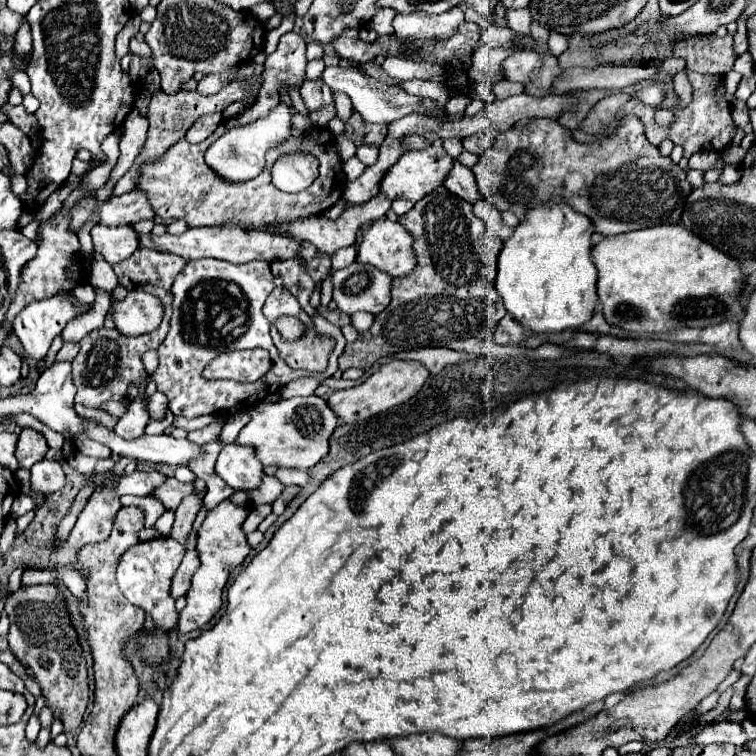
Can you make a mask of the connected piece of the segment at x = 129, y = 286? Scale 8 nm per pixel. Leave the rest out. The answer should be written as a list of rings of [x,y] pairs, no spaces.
[[[138,248],[130,258],[114,264],[112,268],[118,276],[118,284],[126,290],[144,290],[160,298],[162,306],[170,306],[170,286],[184,266],[186,260],[182,260],[182,256]]]

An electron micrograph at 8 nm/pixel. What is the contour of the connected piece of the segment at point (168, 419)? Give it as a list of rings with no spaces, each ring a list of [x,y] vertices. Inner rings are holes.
[[[166,408],[164,418],[162,418],[162,420],[154,420],[154,418],[152,418],[152,420],[148,422],[148,426],[146,426],[146,432],[148,432],[148,434],[162,434],[162,432],[172,424],[172,418],[174,418],[174,416],[170,416],[170,410]]]

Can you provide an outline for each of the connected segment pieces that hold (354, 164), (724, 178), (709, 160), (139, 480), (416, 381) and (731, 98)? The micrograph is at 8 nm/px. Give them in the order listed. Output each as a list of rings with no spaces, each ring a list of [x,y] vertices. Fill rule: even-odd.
[[[356,156],[343,162],[342,169],[349,181],[353,181],[358,178],[366,166],[360,162]]]
[[[736,165],[724,166],[724,170],[722,170],[722,174],[720,174],[718,182],[721,184],[733,184],[740,180],[741,177],[742,170],[740,168],[736,168]]]
[[[698,152],[698,154],[692,155],[688,166],[694,168],[694,170],[704,170],[706,172],[716,166],[718,158],[718,152]]]
[[[136,470],[134,474],[130,476],[122,476],[118,480],[118,494],[134,494],[134,496],[148,496],[152,494],[158,486],[162,486],[162,482],[166,480],[166,474],[158,472],[158,470],[150,470],[150,472],[144,472],[144,470]]]
[[[392,358],[390,362],[382,364],[380,370],[376,374],[372,374],[360,386],[332,392],[328,396],[328,402],[330,402],[330,408],[338,414],[338,418],[342,422],[346,422],[346,424],[366,420],[366,418],[372,418],[374,414],[380,414],[380,412],[386,412],[388,408],[394,408],[396,404],[408,402],[414,394],[418,394],[418,390],[424,386],[428,376],[430,376],[430,372],[428,372],[428,368],[424,364],[414,362],[414,360]]]
[[[730,71],[724,75],[724,83],[725,83],[725,98],[729,103],[733,103],[735,101],[735,92],[736,86],[740,84],[740,74],[735,71]]]

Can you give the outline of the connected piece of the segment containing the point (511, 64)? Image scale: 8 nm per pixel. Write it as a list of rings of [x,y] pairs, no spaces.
[[[516,50],[510,58],[504,60],[504,78],[510,82],[526,84],[542,66],[542,56],[534,50]]]

